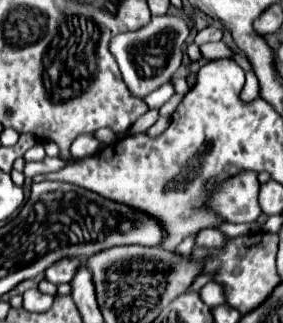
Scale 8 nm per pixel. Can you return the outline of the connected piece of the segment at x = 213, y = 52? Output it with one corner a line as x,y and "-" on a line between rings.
209,42
201,46
201,54
205,60
219,60
219,58
233,58
233,50
225,46
225,42

